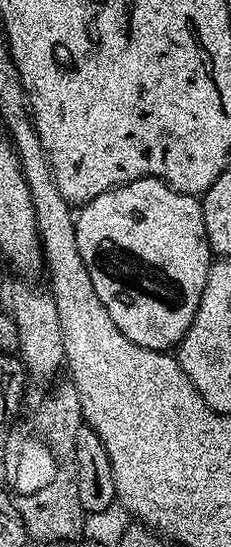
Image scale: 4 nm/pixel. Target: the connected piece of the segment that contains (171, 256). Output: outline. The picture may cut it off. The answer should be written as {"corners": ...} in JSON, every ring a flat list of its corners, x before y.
{"corners":[[147,176,129,184,119,184,116,188,98,194,98,198,94,198,79,209,76,216,76,241,78,250,82,254,82,262,86,262,90,282,94,282,94,291,98,293,98,298,102,298,102,306,106,306,106,314,114,318,114,326,118,326,118,330,122,330,122,334,126,334,126,338,130,338,130,342,138,346,153,348,155,352,175,349,186,334,186,330,190,330,190,322,194,322,194,314,202,302,202,290,206,290,206,278,214,263,212,247,207,244,206,222,202,218,200,200,195,196,188,196,184,192,174,190,155,176]]}

